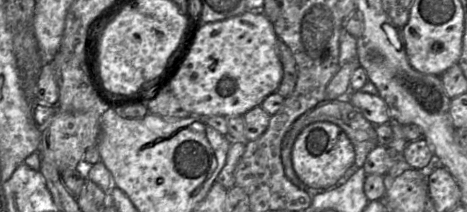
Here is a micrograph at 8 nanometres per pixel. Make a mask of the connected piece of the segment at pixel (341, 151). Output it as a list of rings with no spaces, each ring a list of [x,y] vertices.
[[[316,122],[297,137],[292,149],[292,163],[296,174],[308,187],[329,188],[355,164],[355,150],[341,127],[331,122]]]

